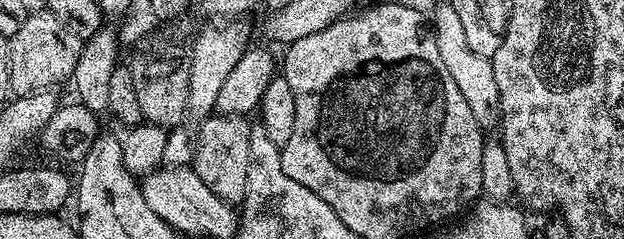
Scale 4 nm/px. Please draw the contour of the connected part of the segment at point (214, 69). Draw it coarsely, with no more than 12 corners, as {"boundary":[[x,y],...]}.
{"boundary":[[245,22],[198,32],[187,110],[168,131],[163,162],[192,163],[198,128],[249,47]]}

